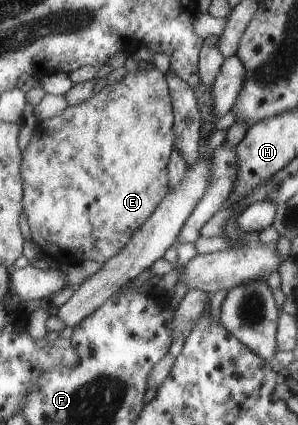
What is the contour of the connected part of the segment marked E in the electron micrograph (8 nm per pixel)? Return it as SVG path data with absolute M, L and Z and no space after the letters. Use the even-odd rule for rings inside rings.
M156 67L139 71L133 69L116 83L101 85L91 99L79 105L69 106L63 113L49 117L41 123L36 123L34 133L28 146L22 153L22 175L24 176L24 214L28 219L33 244L47 252L63 251L67 257L73 257L77 263L94 260L103 265L119 251L123 250L132 239L133 234L144 226L145 221L169 193L169 164L176 149L176 113L173 107L172 91L170 90L166 73Z

